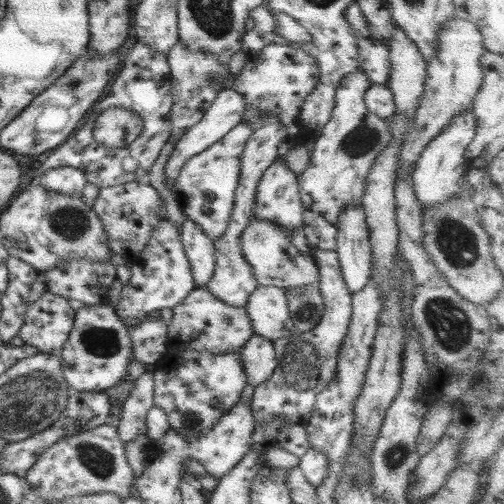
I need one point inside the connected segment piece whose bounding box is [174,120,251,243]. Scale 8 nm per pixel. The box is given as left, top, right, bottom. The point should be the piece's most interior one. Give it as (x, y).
(206, 185)

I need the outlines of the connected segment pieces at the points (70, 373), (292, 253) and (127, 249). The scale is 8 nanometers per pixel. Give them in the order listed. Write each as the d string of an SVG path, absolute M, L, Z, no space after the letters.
M108 302L85 305L75 312L74 324L66 344L58 350L62 375L71 392L105 392L124 381L134 381L147 372L146 365L135 362L128 325Z
M252 218L240 234L240 247L244 259L252 266L259 285L274 285L287 289L319 284L320 273L315 258L312 254L300 254L290 239L291 235L282 225L268 219Z
M132 181L100 188L92 207L98 217L102 219L110 250L117 253L119 258L124 257L131 261L132 256L138 256L138 253L144 249L150 233L158 225L158 221L162 220L160 205L162 205L161 198L152 185Z

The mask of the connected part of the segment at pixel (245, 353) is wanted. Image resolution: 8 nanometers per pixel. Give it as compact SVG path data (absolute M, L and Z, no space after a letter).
M253 333L238 353L247 375L247 384L263 384L278 367L274 343L262 335Z

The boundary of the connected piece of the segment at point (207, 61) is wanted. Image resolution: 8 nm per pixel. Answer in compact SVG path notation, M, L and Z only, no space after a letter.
M180 41L170 49L167 61L172 79L170 92L173 98L172 112L170 114L170 123L172 123L173 129L170 132L169 139L172 139L176 144L178 139L182 137L182 133L202 119L206 110L214 102L214 98L220 94L221 90L224 90L226 82L230 80L230 66L228 63L222 63L212 53L194 51L194 49L186 47Z

